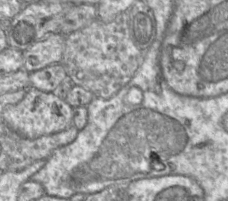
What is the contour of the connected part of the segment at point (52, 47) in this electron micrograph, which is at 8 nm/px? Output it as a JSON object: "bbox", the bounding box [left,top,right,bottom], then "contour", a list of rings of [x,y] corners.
{"bbox":[22,33,66,73],"contour":[[[52,33],[37,41],[29,49],[23,51],[22,69],[31,73],[52,64],[60,63],[65,39],[66,36],[61,33]]]}

